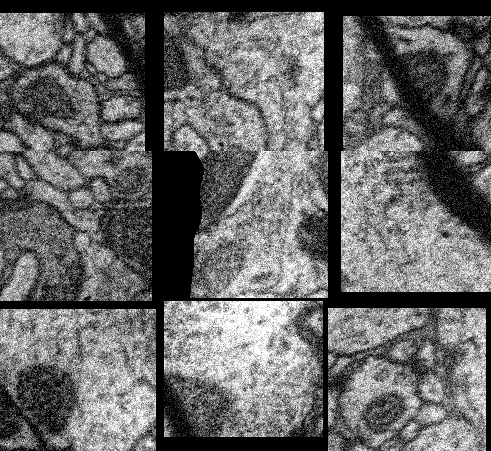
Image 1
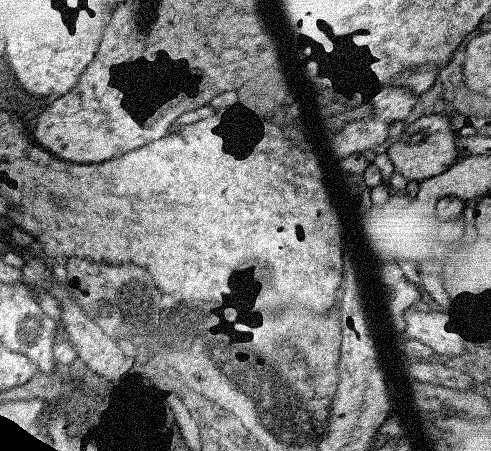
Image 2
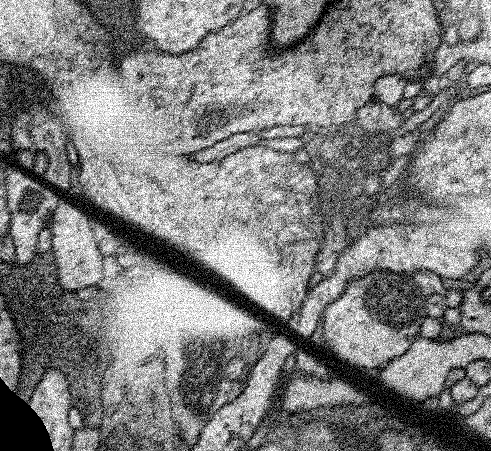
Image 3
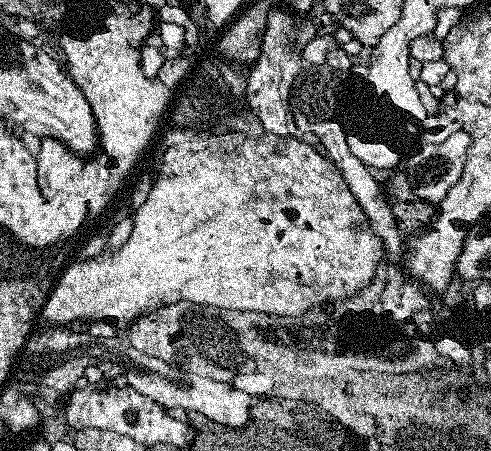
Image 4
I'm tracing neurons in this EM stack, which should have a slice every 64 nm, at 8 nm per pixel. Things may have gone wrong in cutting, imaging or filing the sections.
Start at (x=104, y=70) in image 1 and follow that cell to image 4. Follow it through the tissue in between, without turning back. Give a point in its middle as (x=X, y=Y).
(x=365, y=12)

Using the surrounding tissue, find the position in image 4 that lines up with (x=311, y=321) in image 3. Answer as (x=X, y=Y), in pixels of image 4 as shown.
(x=358, y=173)

